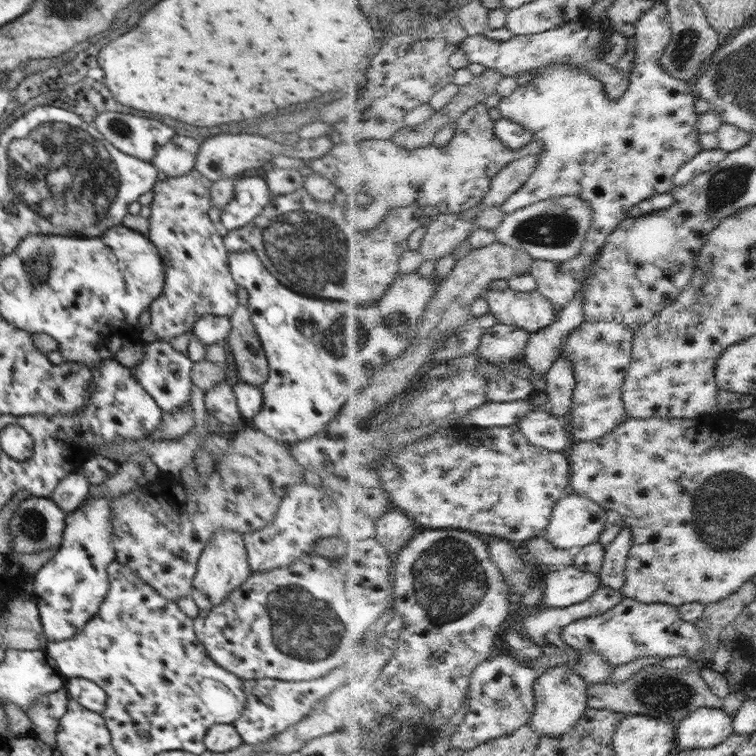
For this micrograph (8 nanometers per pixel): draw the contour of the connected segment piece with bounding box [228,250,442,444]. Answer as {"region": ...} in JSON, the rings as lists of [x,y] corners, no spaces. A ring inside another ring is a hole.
{"region":[[[256,251],[229,253],[228,266],[236,284],[248,291],[247,307],[250,320],[254,324],[269,364],[269,376],[260,386],[264,405],[252,418],[252,424],[254,429],[276,441],[288,444],[307,440],[310,436],[316,436],[320,430],[324,430],[326,424],[334,418],[332,412],[340,410],[344,398],[350,400],[352,396],[359,400],[365,396],[365,388],[375,371],[372,368],[376,368],[376,362],[380,364],[378,367],[382,367],[390,360],[406,354],[406,349],[420,333],[426,309],[434,301],[434,295],[442,288],[440,281],[430,280],[418,272],[400,274],[380,303],[352,308],[344,302],[305,297],[286,288],[285,284],[282,284],[262,263]],[[338,336],[358,336],[358,340],[350,340],[350,348],[338,348]]]}

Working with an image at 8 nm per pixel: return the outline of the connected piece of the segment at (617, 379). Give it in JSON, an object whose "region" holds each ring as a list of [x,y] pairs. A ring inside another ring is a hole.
{"region":[[[590,321],[578,326],[570,334],[570,340],[564,346],[562,354],[570,357],[576,365],[576,379],[578,379],[575,390],[574,412],[571,424],[571,431],[577,442],[593,442],[602,439],[605,435],[616,432],[622,424],[629,418],[629,410],[625,402],[625,384],[628,379],[629,370],[632,366],[633,348],[635,344],[636,333],[628,324],[614,321]]]}

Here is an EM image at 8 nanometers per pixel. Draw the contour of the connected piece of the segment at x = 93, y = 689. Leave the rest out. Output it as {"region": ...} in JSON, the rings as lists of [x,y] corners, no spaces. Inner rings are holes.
{"region":[[[65,678],[65,686],[69,698],[76,700],[87,710],[102,715],[106,711],[108,695],[98,684],[84,678]]]}

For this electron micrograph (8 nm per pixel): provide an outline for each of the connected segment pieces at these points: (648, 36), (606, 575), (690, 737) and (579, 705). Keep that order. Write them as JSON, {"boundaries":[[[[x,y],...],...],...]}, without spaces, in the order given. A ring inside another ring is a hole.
{"boundaries":[[[[658,3],[653,9],[646,11],[634,26],[638,39],[638,58],[636,68],[631,74],[628,93],[620,100],[609,98],[605,93],[604,83],[588,70],[552,62],[542,67],[542,71],[534,76],[528,85],[520,85],[512,96],[503,98],[499,107],[504,118],[525,124],[534,131],[536,139],[544,141],[546,145],[544,152],[539,155],[539,166],[532,178],[503,204],[505,213],[514,214],[520,208],[566,195],[582,195],[594,207],[594,226],[586,238],[584,251],[580,256],[562,263],[536,259],[532,268],[532,273],[539,282],[539,290],[556,303],[558,313],[562,313],[566,305],[576,299],[585,284],[586,271],[597,263],[608,239],[631,216],[633,208],[652,196],[673,191],[676,188],[674,177],[678,171],[704,150],[702,115],[696,114],[696,101],[699,98],[696,93],[692,93],[687,80],[674,78],[662,66],[662,57],[673,38],[673,23],[668,3]]],[[[630,526],[624,527],[618,538],[607,548],[607,558],[600,574],[604,585],[624,590],[633,548],[634,531]]],[[[703,707],[681,722],[677,741],[682,749],[714,748],[734,733],[734,715],[723,709]]],[[[572,665],[549,668],[541,674],[537,684],[537,712],[531,721],[541,737],[544,735],[566,735],[574,732],[574,727],[582,720],[590,708],[590,684],[586,677],[578,673]]]]}

